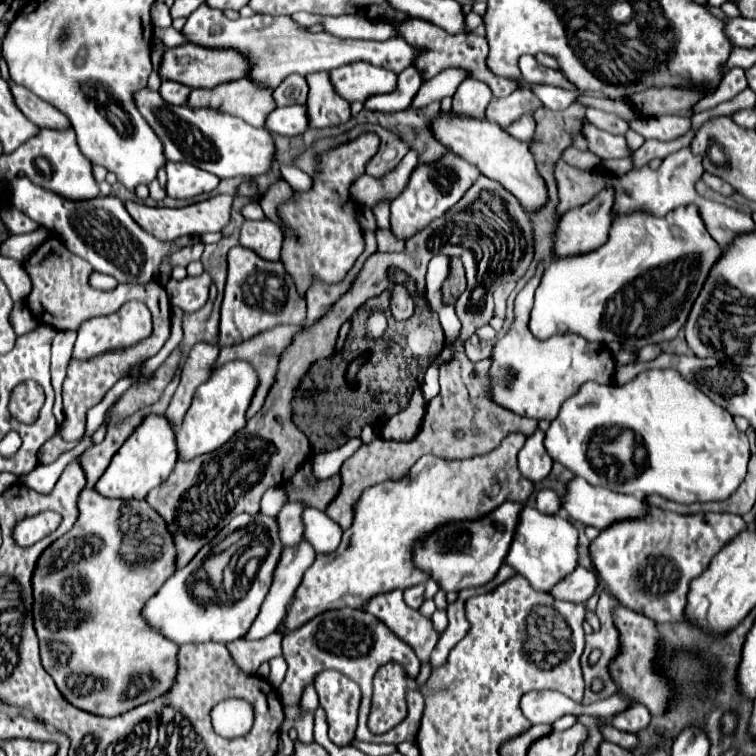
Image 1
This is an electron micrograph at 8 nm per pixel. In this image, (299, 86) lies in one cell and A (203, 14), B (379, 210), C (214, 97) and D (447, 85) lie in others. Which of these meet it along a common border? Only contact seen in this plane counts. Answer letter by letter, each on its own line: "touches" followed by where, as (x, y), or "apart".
A: touches (288, 76)
B: apart
C: touches (273, 98)
D: apart

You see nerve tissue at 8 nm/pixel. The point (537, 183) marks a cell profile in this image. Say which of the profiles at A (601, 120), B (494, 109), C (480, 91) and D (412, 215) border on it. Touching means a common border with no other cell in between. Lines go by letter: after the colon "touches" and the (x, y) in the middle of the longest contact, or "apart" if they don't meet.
A: apart
B: touches (495, 122)
C: touches (466, 116)
D: touches (466, 160)

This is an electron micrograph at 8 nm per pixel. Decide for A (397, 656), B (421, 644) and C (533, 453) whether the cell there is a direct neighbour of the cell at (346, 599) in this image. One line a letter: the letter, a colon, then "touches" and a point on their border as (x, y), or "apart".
A: touches (320, 614)
B: touches (379, 594)
C: touches (519, 469)

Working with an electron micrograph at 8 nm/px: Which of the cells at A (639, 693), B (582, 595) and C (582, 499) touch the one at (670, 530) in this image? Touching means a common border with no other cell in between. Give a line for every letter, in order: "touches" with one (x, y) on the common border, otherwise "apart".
A: touches (636, 611)
B: touches (597, 577)
C: touches (629, 517)

